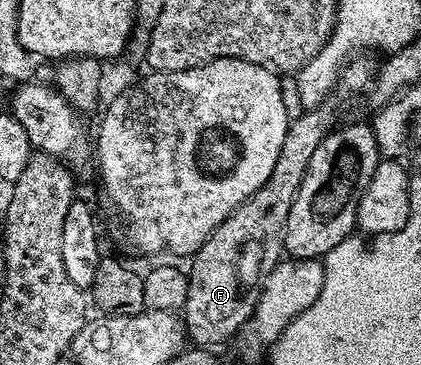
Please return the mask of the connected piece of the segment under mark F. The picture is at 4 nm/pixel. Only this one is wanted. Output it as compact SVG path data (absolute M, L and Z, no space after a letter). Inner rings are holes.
M333 94L319 106L302 111L302 116L290 123L287 138L283 138L271 178L267 178L247 202L239 205L211 233L201 249L193 253L193 265L187 268L189 285L183 319L188 339L194 345L213 346L209 344L221 344L236 337L253 316L255 306L261 301L267 274L271 274L286 255L287 218L291 206L295 206L295 194L299 194L299 186L303 186L311 154L315 154L315 146L319 146L322 138L333 131L340 112L341 104Z

